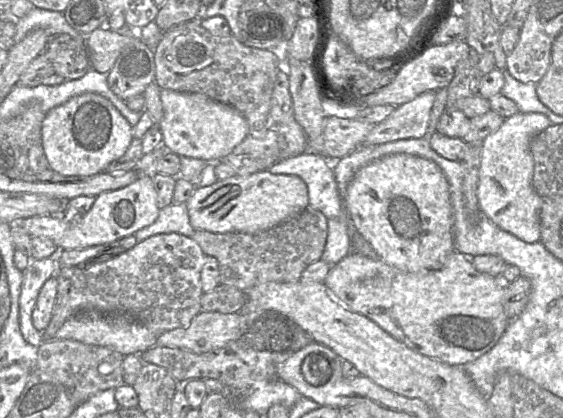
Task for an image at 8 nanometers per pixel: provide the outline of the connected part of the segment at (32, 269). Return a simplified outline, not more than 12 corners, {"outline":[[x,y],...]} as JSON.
{"outline":[[28,257],[19,297],[23,338],[39,347],[43,333],[32,312],[43,284],[57,271],[55,257]]}

